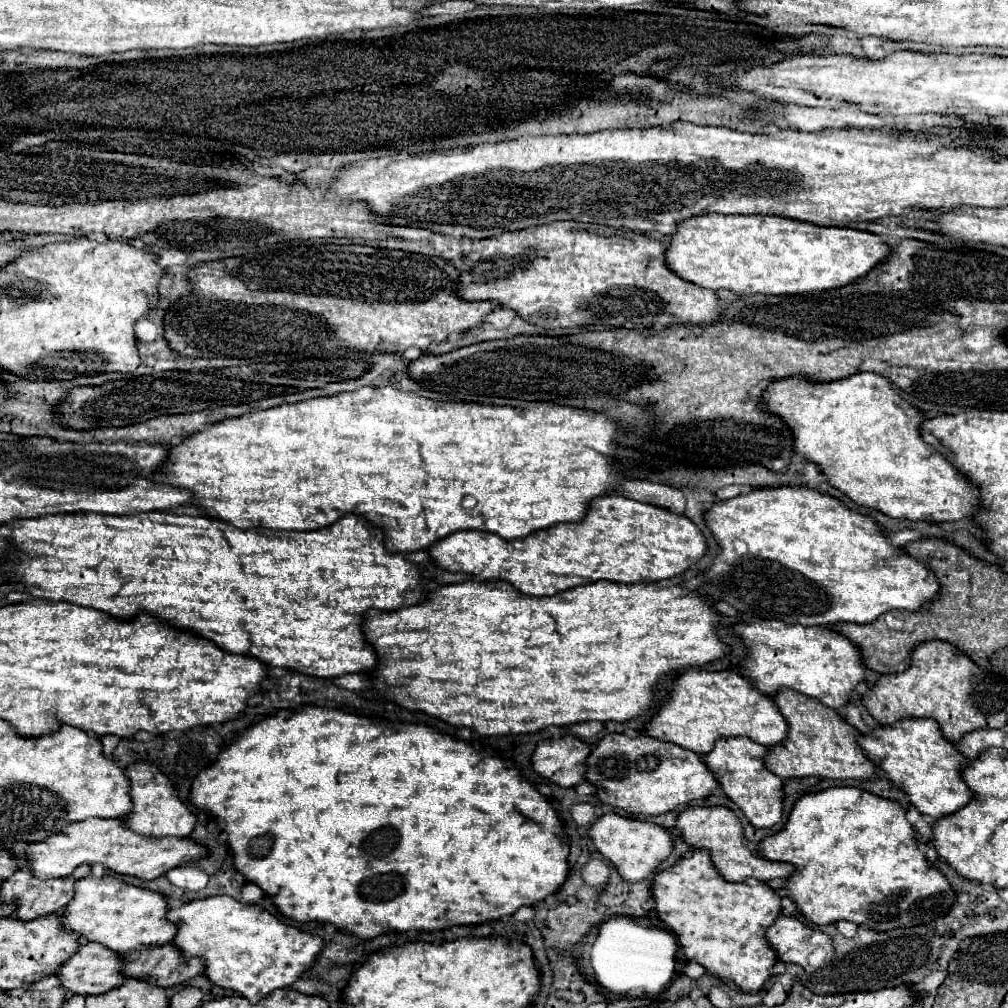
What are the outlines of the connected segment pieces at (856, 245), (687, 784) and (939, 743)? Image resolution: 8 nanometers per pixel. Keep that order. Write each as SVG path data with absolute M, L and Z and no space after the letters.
M705 214L693 216L677 224L675 234L667 242L667 268L679 278L701 288L727 288L735 294L803 294L839 288L867 274L889 256L889 246L879 242L877 234L851 228L821 228L815 224L779 218L779 216L725 216Z
M605 734L589 752L585 766L585 780L597 788L597 798L603 804L621 808L629 814L665 814L705 798L719 788L699 754L675 744L659 742L645 734L635 738L625 734Z
M903 718L891 726L877 726L859 736L863 754L881 768L889 782L903 790L909 802L925 816L941 818L957 812L971 800L971 790L961 780L961 766L967 762L949 740L943 738L935 720Z

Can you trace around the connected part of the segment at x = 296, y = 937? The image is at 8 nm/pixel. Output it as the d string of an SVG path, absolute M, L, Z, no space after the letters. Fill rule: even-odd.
M231 896L193 900L179 910L169 910L165 918L177 926L171 944L175 944L185 958L201 958L205 966L203 974L211 984L239 992L253 1004L277 988L291 986L323 948L321 938L287 926L267 910L243 904Z

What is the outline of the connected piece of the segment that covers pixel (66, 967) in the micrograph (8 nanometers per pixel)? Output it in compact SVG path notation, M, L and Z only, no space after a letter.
M85 942L79 952L55 970L61 986L71 994L105 994L125 982L121 974L121 958L109 948Z

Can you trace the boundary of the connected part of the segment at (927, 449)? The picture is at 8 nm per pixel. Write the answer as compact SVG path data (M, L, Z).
M859 372L833 382L809 382L803 376L775 380L763 394L761 410L783 420L791 428L795 452L805 460L819 464L827 482L857 506L879 510L891 518L925 522L955 522L971 518L971 514L979 510L979 492L941 454L937 454L933 446L923 442L919 432L923 414L907 404L883 376Z

